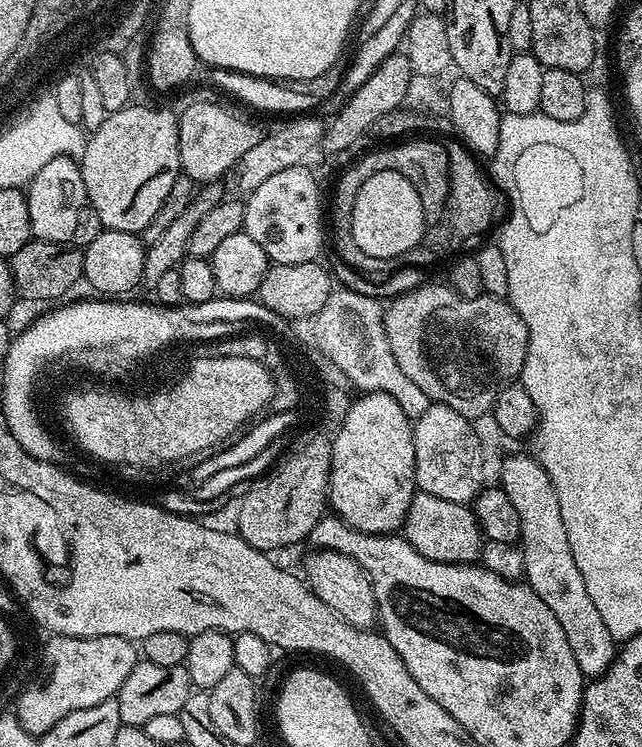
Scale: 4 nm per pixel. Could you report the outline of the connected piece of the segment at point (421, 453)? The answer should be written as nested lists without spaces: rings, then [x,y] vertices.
[[[432,402],[424,414],[414,420],[414,458],[416,459],[416,487],[434,498],[446,498],[446,502],[468,504],[479,494],[484,480],[484,448],[475,432],[473,421],[467,420],[458,410],[445,404]]]

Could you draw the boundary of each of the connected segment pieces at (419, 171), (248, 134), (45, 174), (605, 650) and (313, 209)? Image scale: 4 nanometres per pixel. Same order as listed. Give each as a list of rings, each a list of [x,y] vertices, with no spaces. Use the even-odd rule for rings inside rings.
[[[414,138],[405,139],[403,142],[393,143],[393,148],[380,148],[377,152],[368,152],[361,160],[356,160],[344,173],[340,176],[340,181],[336,184],[336,193],[332,196],[332,205],[330,212],[336,215],[336,224],[330,228],[330,232],[340,232],[340,240],[344,240],[344,255],[339,259],[343,261],[349,269],[354,265],[360,264],[360,254],[362,250],[358,246],[352,248],[352,244],[348,244],[348,229],[351,224],[344,224],[344,212],[354,210],[354,199],[352,192],[358,194],[358,190],[362,190],[362,182],[366,182],[366,178],[370,178],[376,172],[382,170],[394,170],[398,174],[402,174],[414,186],[414,190],[418,190],[422,194],[428,192],[436,192],[437,201],[443,202],[448,196],[448,155],[444,149],[443,143],[436,140],[412,140]]]
[[[196,100],[188,104],[178,116],[178,154],[180,155],[180,170],[197,185],[203,186],[219,181],[239,165],[246,150],[258,146],[262,128],[243,120],[236,112],[215,104],[212,100]]]
[[[59,156],[46,162],[46,166],[42,166],[26,185],[26,195],[32,235],[37,240],[86,246],[102,230],[101,222],[88,202],[79,163],[71,156]]]
[[[512,454],[500,466],[498,484],[504,489],[506,498],[514,502],[514,510],[518,510],[524,556],[523,575],[527,583],[536,591],[538,598],[542,598],[542,602],[554,610],[554,618],[562,622],[562,630],[566,630],[566,638],[570,642],[570,651],[574,653],[574,662],[578,662],[578,670],[582,670],[585,678],[604,675],[616,661],[618,641],[610,634],[610,630],[606,630],[606,622],[602,622],[598,606],[594,606],[586,591],[582,570],[578,570],[578,562],[574,562],[566,512],[550,474],[533,455]]]
[[[299,164],[270,174],[258,190],[247,193],[243,206],[243,232],[266,250],[272,264],[297,264],[319,257],[324,240],[326,244],[326,212],[320,209],[320,184],[308,166]]]

